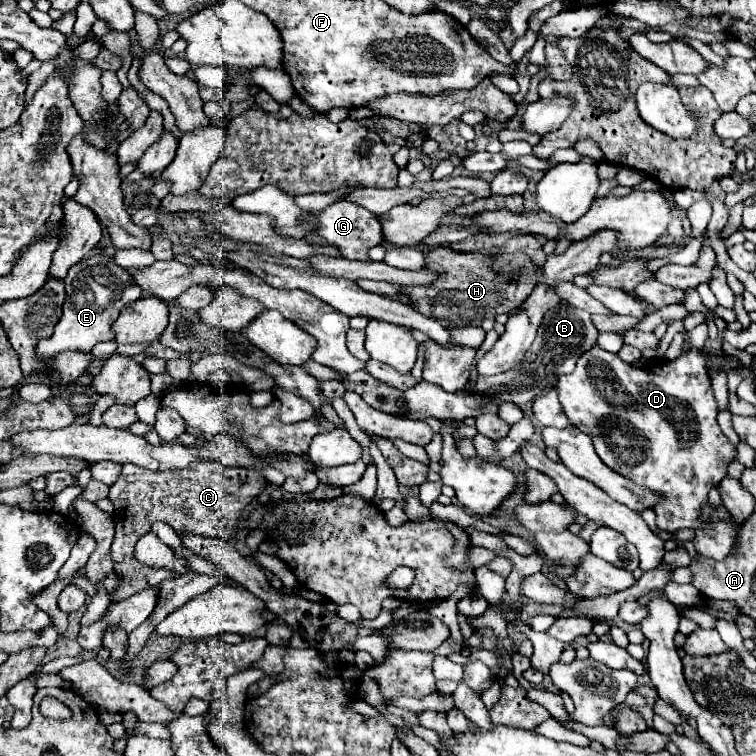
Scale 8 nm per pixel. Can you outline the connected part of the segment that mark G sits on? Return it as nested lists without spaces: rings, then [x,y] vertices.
[[[340,201],[340,203],[334,203],[334,205],[322,209],[322,211],[306,213],[306,217],[310,217],[310,215],[316,219],[314,233],[318,237],[322,237],[328,245],[336,247],[342,253],[342,257],[368,261],[368,251],[382,243],[382,223],[380,223],[380,219],[374,213],[368,213],[368,209],[364,209],[360,205]]]

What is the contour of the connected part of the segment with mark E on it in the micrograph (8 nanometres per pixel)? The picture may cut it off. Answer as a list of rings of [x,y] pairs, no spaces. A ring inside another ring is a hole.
[[[96,253],[96,255],[88,257],[88,259],[82,259],[76,267],[72,267],[68,271],[64,283],[66,283],[66,301],[64,301],[62,317],[56,323],[52,337],[38,341],[36,355],[40,359],[52,359],[52,357],[56,357],[56,355],[60,355],[64,351],[88,353],[88,351],[92,351],[92,347],[96,343],[114,339],[112,323],[116,321],[122,305],[126,305],[130,301],[136,301],[142,295],[140,289],[136,289],[132,285],[132,281],[128,281],[128,273],[124,273],[124,269],[118,267],[112,257],[102,255],[102,253]],[[92,285],[108,285],[106,303],[96,297]],[[110,287],[114,287],[114,291]]]

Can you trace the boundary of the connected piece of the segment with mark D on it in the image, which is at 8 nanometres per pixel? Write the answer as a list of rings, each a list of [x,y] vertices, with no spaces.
[[[700,323],[692,331],[684,331],[684,341],[690,347],[678,359],[650,367],[634,367],[616,353],[594,345],[576,361],[576,369],[570,375],[560,375],[558,379],[558,397],[566,417],[574,427],[590,435],[598,457],[616,473],[658,493],[654,513],[660,531],[674,533],[682,527],[698,527],[696,519],[700,505],[708,499],[710,487],[726,477],[728,465],[736,459],[736,445],[726,439],[716,421],[718,405],[702,353],[706,339],[708,327],[706,323]]]

